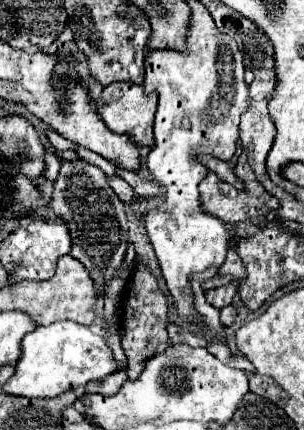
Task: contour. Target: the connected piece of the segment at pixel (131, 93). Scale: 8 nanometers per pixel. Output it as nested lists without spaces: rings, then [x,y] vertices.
[[[113,82],[103,88],[103,92],[93,98],[97,104],[99,118],[107,124],[111,132],[117,134],[129,134],[139,146],[151,146],[153,144],[153,118],[157,110],[157,96],[145,94],[143,86],[133,84],[133,82]]]

